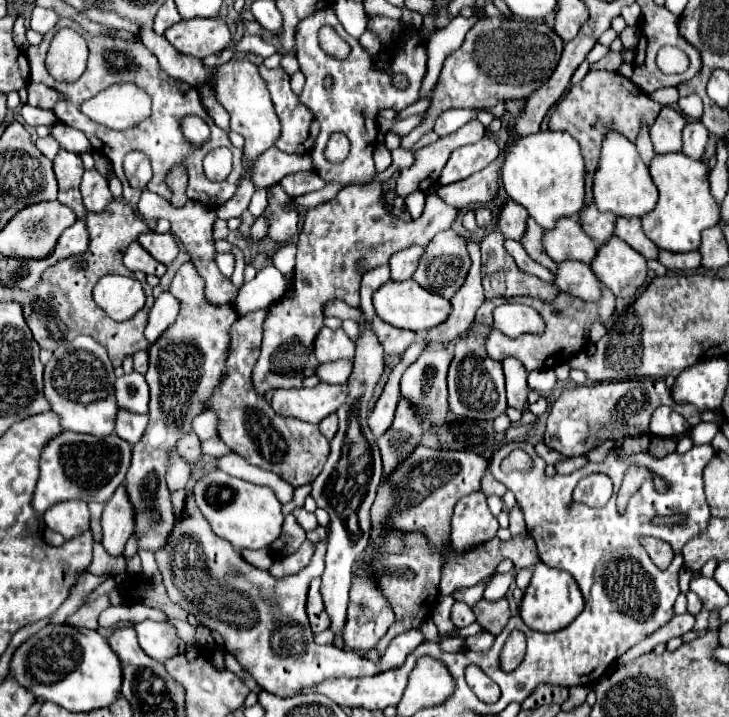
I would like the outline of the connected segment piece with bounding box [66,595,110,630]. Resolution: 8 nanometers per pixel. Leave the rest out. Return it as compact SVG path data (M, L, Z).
M107 595L100 596L96 602L80 608L76 614L72 614L66 622L72 626L82 626L82 628L92 628L96 630L98 624L98 616L102 610L106 610L110 606L110 600Z

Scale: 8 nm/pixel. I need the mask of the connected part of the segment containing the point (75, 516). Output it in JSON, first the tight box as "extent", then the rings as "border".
{"extent":[44,502,90,540],"border":[[[60,502],[44,514],[46,526],[54,532],[60,532],[66,540],[80,536],[90,528],[90,510],[86,502]]]}

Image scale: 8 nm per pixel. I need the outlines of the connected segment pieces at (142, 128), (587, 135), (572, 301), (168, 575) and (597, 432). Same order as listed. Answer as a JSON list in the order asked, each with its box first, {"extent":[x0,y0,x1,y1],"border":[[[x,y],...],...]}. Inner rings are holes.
[{"extent":[26,20,245,210],"border":[[[62,20],[56,28],[52,28],[52,32],[48,32],[44,36],[44,42],[38,46],[38,48],[28,48],[26,52],[28,56],[28,62],[30,62],[30,82],[40,82],[40,84],[46,84],[50,88],[54,88],[62,100],[56,102],[54,106],[54,114],[56,118],[62,122],[62,124],[68,124],[72,128],[78,128],[86,134],[86,138],[90,140],[94,152],[100,152],[104,154],[106,158],[110,158],[112,162],[112,168],[116,172],[116,176],[120,178],[122,186],[124,186],[124,202],[128,202],[130,206],[136,206],[138,200],[140,200],[140,190],[132,188],[126,180],[126,176],[122,174],[122,160],[128,152],[132,150],[140,150],[140,152],[146,152],[152,160],[152,170],[154,170],[154,176],[152,180],[148,182],[148,190],[150,192],[156,192],[160,198],[164,198],[166,201],[170,201],[172,194],[170,190],[166,188],[166,182],[164,182],[164,174],[176,164],[176,162],[184,162],[186,168],[188,168],[188,178],[190,178],[190,184],[188,184],[188,198],[190,200],[196,200],[212,210],[216,210],[218,206],[222,206],[228,198],[234,196],[236,192],[236,186],[240,182],[240,178],[245,172],[244,165],[244,152],[234,148],[228,140],[228,134],[224,130],[220,130],[214,120],[210,118],[210,114],[204,110],[202,102],[200,102],[200,96],[198,96],[198,90],[192,88],[190,84],[182,82],[182,80],[176,80],[176,78],[170,78],[168,74],[164,74],[164,70],[160,68],[156,56],[140,42],[130,42],[130,40],[124,40],[124,38],[114,38],[114,36],[108,36],[108,34],[98,34],[98,36],[92,36],[88,32],[84,32],[80,28],[80,24],[76,22],[70,22],[70,20]],[[58,28],[76,28],[84,38],[86,38],[86,44],[90,48],[90,58],[88,58],[88,68],[86,72],[82,74],[82,78],[78,82],[70,82],[70,84],[64,84],[64,82],[54,82],[54,78],[46,72],[44,68],[44,58],[46,58],[46,52],[48,52],[48,46],[50,46],[50,40],[52,36],[58,32]],[[116,82],[132,82],[136,84],[138,88],[142,88],[150,98],[152,98],[152,114],[150,118],[146,118],[144,122],[140,122],[138,126],[130,128],[130,130],[124,130],[124,132],[118,132],[118,130],[108,130],[106,126],[102,124],[96,124],[92,122],[90,118],[86,118],[84,114],[80,114],[80,104],[82,102],[90,100],[90,98],[96,96],[104,88],[116,84]],[[188,114],[196,114],[200,118],[204,118],[212,130],[212,136],[208,140],[208,144],[204,144],[200,150],[192,150],[192,146],[184,140],[182,132],[178,130],[178,120],[182,116],[188,116]],[[218,146],[226,146],[232,150],[234,154],[234,168],[232,168],[232,174],[228,178],[224,178],[222,182],[212,182],[204,176],[204,170],[202,170],[202,160],[204,156],[218,148]]]},{"extent":[550,70,662,174],"border":[[[590,70],[584,80],[578,86],[572,86],[564,98],[556,104],[552,116],[550,116],[550,130],[564,130],[570,132],[582,146],[584,162],[588,174],[594,174],[598,168],[598,158],[600,158],[600,148],[602,140],[608,134],[608,130],[624,134],[630,142],[636,140],[638,130],[642,124],[652,126],[656,116],[660,114],[662,104],[652,100],[648,94],[632,86],[632,82],[616,72],[606,72],[606,70]]]},{"extent":[486,288,614,372],"border":[[[604,288],[604,296],[598,302],[584,302],[584,300],[572,298],[568,294],[558,294],[554,306],[538,300],[538,312],[540,312],[540,316],[546,322],[546,330],[544,330],[542,336],[538,336],[538,334],[522,334],[522,336],[510,338],[510,336],[502,334],[500,330],[492,328],[490,338],[488,338],[488,346],[486,346],[488,356],[498,360],[498,362],[502,362],[508,356],[514,356],[514,358],[518,358],[524,364],[524,368],[528,372],[532,372],[532,370],[548,370],[552,366],[564,364],[574,354],[578,354],[580,350],[588,348],[588,344],[590,344],[588,334],[590,334],[590,326],[594,322],[602,322],[602,324],[608,322],[608,318],[614,312],[614,294],[608,288]],[[554,310],[558,310],[560,316],[556,316]]]},{"extent":[154,490,424,696],"border":[[[192,490],[184,500],[182,516],[174,524],[166,544],[154,552],[168,598],[194,614],[210,632],[220,634],[226,650],[254,676],[258,686],[276,696],[294,696],[300,688],[334,676],[372,676],[402,666],[406,654],[424,642],[420,630],[408,630],[392,640],[378,662],[370,662],[348,648],[318,646],[306,614],[306,594],[310,582],[324,572],[324,554],[326,542],[320,542],[304,570],[288,578],[274,578],[270,572],[248,564],[230,542],[212,534],[196,506]]]},{"extent":[544,380,700,456],"border":[[[624,380],[624,382],[604,382],[594,386],[576,386],[564,390],[554,402],[548,416],[544,444],[558,450],[564,456],[586,456],[606,440],[622,440],[628,436],[650,434],[650,416],[658,406],[670,406],[682,414],[690,426],[700,424],[700,412],[692,404],[678,404],[672,398],[670,388],[664,380]]]}]

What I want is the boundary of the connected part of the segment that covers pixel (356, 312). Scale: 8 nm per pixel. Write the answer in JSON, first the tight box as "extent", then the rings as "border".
{"extent":[324,300,362,320],"border":[[[330,300],[330,302],[326,302],[324,314],[326,314],[326,316],[340,318],[340,320],[346,320],[346,318],[352,318],[352,320],[354,320],[354,318],[360,316],[362,312],[360,312],[360,308],[354,308],[354,306],[350,306],[350,304],[342,302],[342,300]]]}

